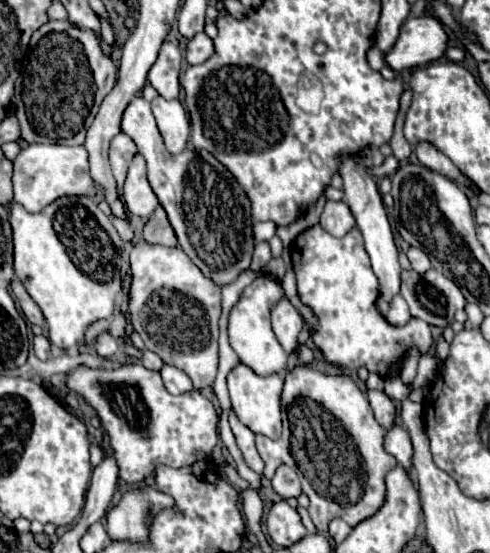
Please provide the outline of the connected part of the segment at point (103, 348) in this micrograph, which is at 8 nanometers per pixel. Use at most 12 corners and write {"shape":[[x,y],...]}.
{"shape":[[101,333],[95,351],[101,357],[111,357],[119,343],[111,333]]}

